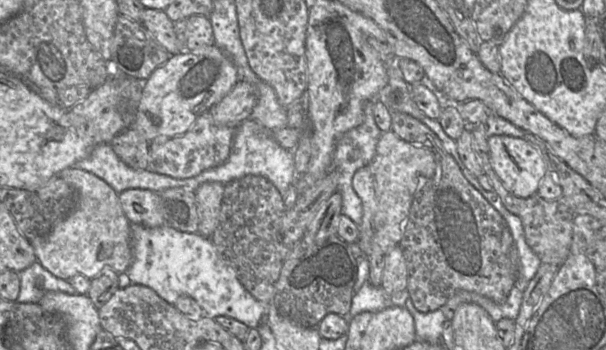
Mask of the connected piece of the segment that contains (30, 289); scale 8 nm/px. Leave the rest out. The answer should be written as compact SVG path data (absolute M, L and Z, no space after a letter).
M37 260L18 274L21 286L16 301L20 303L38 303L49 291L76 293L68 280L54 276Z

